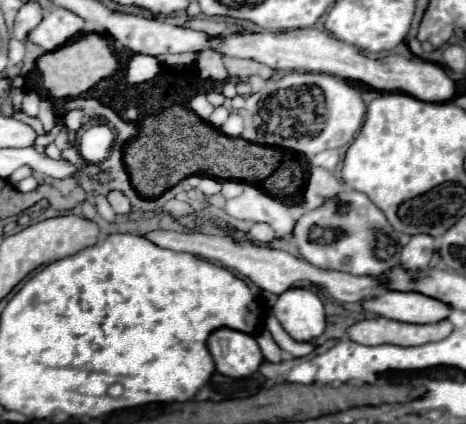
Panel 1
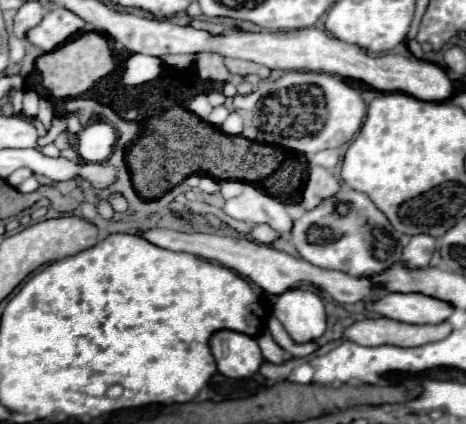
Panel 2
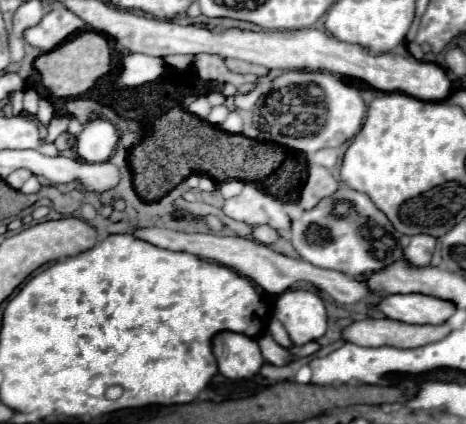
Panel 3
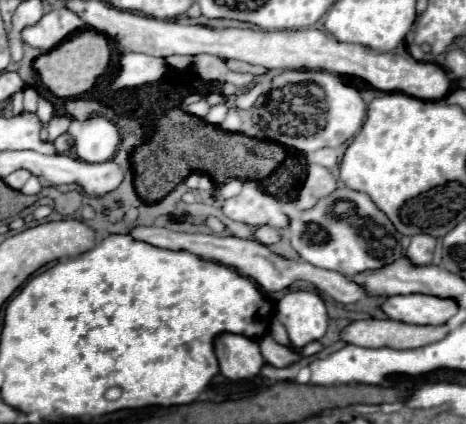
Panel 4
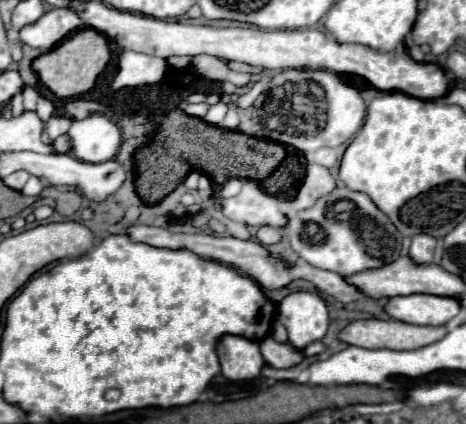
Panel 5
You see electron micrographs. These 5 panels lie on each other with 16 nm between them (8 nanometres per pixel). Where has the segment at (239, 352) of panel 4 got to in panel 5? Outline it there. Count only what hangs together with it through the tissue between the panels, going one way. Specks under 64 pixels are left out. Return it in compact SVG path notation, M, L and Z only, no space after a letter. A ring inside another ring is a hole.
M224 334L218 340L216 352L220 360L220 372L228 380L234 380L234 382L258 378L260 370L266 364L260 354L258 344L244 336Z

